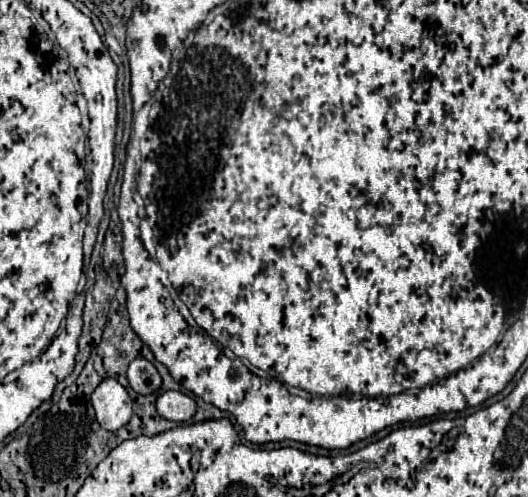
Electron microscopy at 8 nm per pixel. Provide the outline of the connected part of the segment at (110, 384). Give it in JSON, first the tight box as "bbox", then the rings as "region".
{"bbox":[91,378,133,430],"region":[[[105,378],[95,388],[91,394],[91,404],[97,412],[101,428],[105,430],[119,430],[133,414],[133,400],[115,378]]]}

